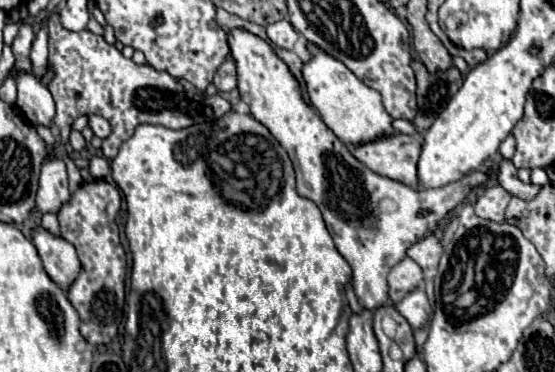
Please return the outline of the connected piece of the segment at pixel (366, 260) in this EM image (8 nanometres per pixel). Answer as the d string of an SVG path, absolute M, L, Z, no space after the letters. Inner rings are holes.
M232 29L232 31L228 31L228 45L230 45L230 53L236 61L238 91L240 91L242 101L250 107L252 117L256 121L260 121L264 127L268 127L272 137L290 155L294 169L296 169L296 189L302 197L314 201L318 205L318 209L322 211L322 217L326 221L326 227L328 227L338 251L352 267L352 287L354 287L354 293L356 293L360 305L368 311L382 307L388 301L388 281L386 281L388 271L406 257L406 251L408 251L408 247L412 247L412 243L418 243L420 239L432 235L438 229L438 223L454 207L458 207L472 189L476 189L488 181L490 173L488 171L470 171L468 175L464 175L464 179L458 179L456 183L448 183L448 187L422 189L422 191L412 189L404 183L396 183L394 179L376 175L374 171L364 167L364 163L360 163L350 153L348 145L344 145L326 127L326 123L316 115L316 111L310 105L306 105L306 101L302 99L300 83L290 73L288 65L274 53L274 49L268 41L260 39L258 35L252 35L250 31L244 31L244 29Z

